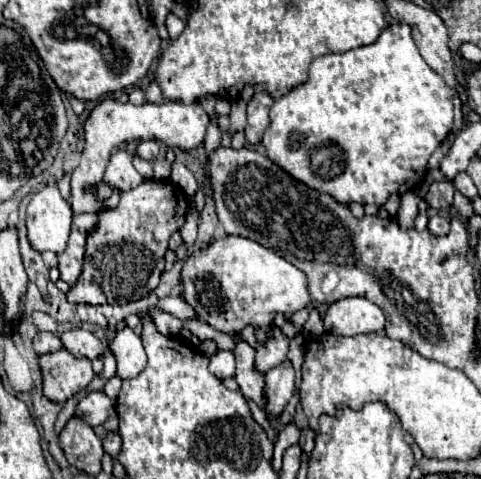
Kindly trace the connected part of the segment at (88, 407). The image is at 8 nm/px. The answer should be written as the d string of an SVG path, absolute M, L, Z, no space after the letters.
M92 391L84 399L80 399L76 407L76 417L86 419L88 425L102 425L110 415L116 413L114 401L104 391Z

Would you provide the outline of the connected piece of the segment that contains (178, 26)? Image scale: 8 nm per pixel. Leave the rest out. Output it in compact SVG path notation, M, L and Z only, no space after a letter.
M168 13L166 17L166 29L168 31L169 37L171 40L178 38L178 35L182 33L184 29L184 23L174 15L174 13Z

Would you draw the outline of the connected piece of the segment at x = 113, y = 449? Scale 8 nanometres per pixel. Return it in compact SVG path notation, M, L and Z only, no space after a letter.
M110 431L110 433L104 437L104 451L110 453L112 457L116 457L116 455L120 453L120 445L122 445L122 441L120 441L120 435L118 435L118 433Z

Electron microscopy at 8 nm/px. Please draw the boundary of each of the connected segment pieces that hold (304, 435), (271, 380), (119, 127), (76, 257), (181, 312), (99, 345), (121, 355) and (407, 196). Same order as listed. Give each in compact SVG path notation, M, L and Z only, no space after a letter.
M306 427L301 432L299 445L308 456L310 455L311 451L315 446L315 436L316 433L312 431L309 427Z
M290 361L278 365L276 369L270 369L266 373L266 385L264 385L264 395L266 395L266 417L268 421L276 421L282 413L282 409L288 405L292 393L294 393L294 367Z
M104 99L94 111L90 113L88 121L84 123L84 137L86 149L78 167L72 171L72 197L70 207L74 215L80 213L96 213L100 211L102 203L96 195L98 185L104 183L104 169L112 151L116 151L124 141L144 141L144 139L158 139L168 147L178 147L182 151L190 151L204 141L208 125L208 113L200 107L200 103L184 105L180 101L168 101L162 105L122 105L116 99Z
M74 227L70 233L68 247L64 249L62 255L58 255L58 269L60 269L60 279L66 283L74 285L82 273L82 261L84 261L84 247L86 247L86 237Z
M168 295L168 297L164 297L164 301L160 301L158 307L162 311L166 311L166 313L178 317L178 319L182 319L182 321L188 321L188 319L196 319L198 317L196 311L192 309L192 305L188 305L182 295Z
M72 329L66 333L60 333L60 341L62 341L64 349L68 349L74 357L96 359L106 349L106 345L94 333L86 331L86 329Z
M124 327L116 333L116 337L110 343L110 351L116 357L116 375L120 379L130 379L144 369L144 347L140 337L130 331L130 327Z
M404 193L402 195L402 205L400 205L400 211L396 215L396 221L398 221L398 225L400 225L402 231L412 229L414 219L418 215L418 199L420 197L414 195L414 193Z

